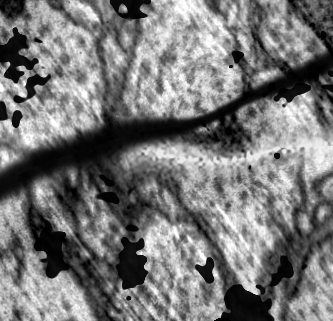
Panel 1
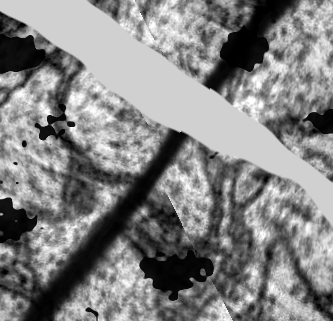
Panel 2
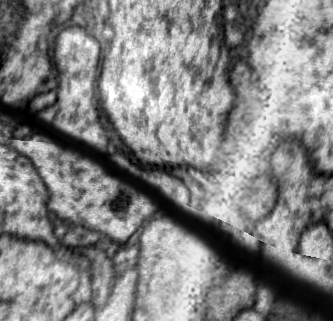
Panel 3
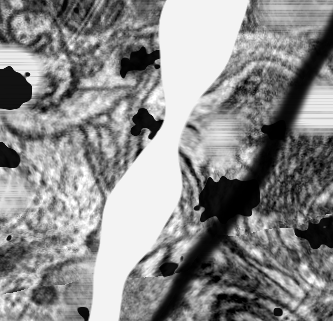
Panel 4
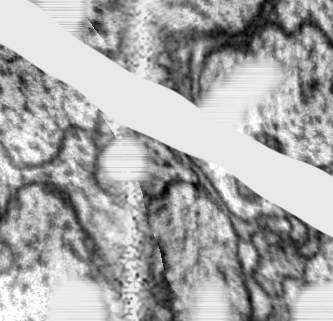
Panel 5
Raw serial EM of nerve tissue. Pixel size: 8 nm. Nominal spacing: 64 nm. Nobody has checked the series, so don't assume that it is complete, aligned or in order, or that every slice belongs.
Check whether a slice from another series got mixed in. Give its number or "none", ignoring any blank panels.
4

